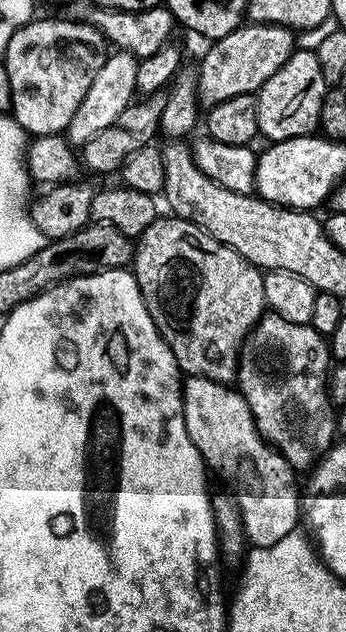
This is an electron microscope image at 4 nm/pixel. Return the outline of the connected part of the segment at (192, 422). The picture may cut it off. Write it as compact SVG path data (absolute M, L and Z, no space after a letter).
M189 375L182 383L182 398L186 433L190 441L194 441L194 449L198 449L198 453L211 470L213 467L222 478L232 482L231 490L242 513L245 540L252 547L265 547L275 545L276 542L282 541L282 537L297 530L299 523L296 522L301 522L302 519L302 491L301 488L300 491L296 488L297 472L292 470L292 466L280 451L262 438L250 413L250 405L246 405L239 390L226 383L215 383L206 377Z

